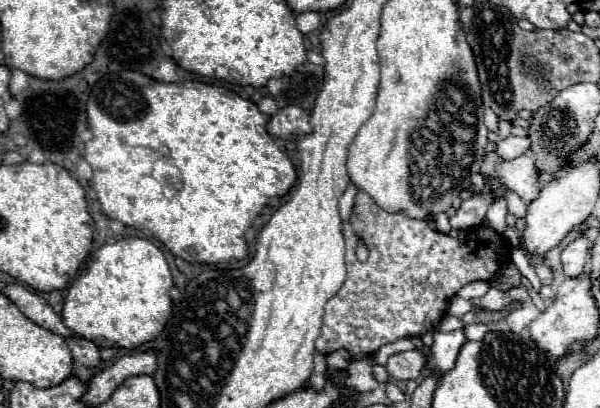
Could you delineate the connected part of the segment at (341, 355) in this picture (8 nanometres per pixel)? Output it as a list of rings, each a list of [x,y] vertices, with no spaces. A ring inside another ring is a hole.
[[[336,349],[328,355],[328,367],[340,369],[340,367],[348,367],[348,363],[350,363],[350,355],[346,349]]]

